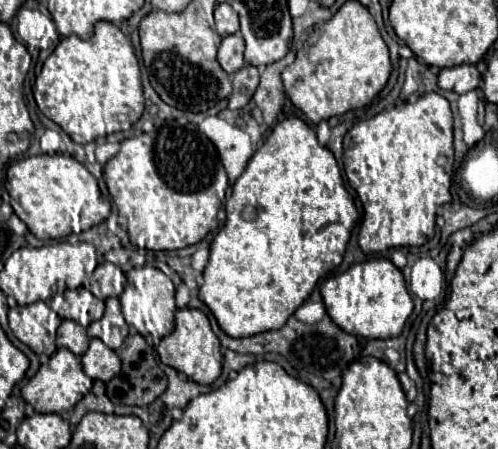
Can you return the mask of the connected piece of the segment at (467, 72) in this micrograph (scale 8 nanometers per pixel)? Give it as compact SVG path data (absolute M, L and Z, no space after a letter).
M459 65L451 69L441 69L439 71L439 81L437 85L445 91L455 91L455 93L467 93L477 89L481 83L481 77L475 69L475 65Z

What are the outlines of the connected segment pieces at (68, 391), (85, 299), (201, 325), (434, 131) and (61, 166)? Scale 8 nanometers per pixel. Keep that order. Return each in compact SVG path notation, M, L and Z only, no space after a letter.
M57 349L57 353L51 355L49 361L41 365L37 375L31 377L21 389L21 395L37 413L61 413L73 409L73 405L91 391L91 385L93 381L83 373L81 361L69 349Z
M79 287L79 289L67 289L65 293L55 295L49 301L49 307L61 317L61 319L71 319L87 327L89 323L101 319L103 315L103 301L99 301L89 289Z
M179 309L175 313L175 331L161 339L157 352L161 363L173 367L179 373L185 373L191 381L199 385L213 385L215 379L221 375L221 345L211 331L207 315L199 309Z
M427 93L427 95L419 97L415 103L407 103L401 109L385 109L379 115L357 123L345 135L345 141L343 141L343 169L345 169L349 185L355 189L355 193L363 205L363 223L359 229L359 247L363 253L379 253L379 251L387 251L391 247L419 247L419 245L427 243L435 235L437 207L451 201L449 187L451 187L451 175L453 175L453 117L451 117L449 101L445 97L441 97L439 93Z
M37 155L37 157L27 157L21 161L15 161L7 169L7 183L5 189L10 195L10 204L14 213L26 224L27 228L37 239L49 241L49 239L61 239L71 233L77 233L77 223L81 231L91 229L93 225L103 223L109 213L111 205L107 199L101 197L97 179L75 159L69 155Z

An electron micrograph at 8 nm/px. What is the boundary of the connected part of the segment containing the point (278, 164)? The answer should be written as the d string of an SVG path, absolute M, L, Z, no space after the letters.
M297 117L277 123L273 133L257 149L243 175L232 185L225 211L227 221L211 243L199 299L211 309L219 327L235 339L281 329L295 309L309 299L319 279L341 265L351 229L359 217L333 153L319 145L315 131Z

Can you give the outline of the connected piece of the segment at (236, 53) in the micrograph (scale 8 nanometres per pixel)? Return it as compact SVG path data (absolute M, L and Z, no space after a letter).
M241 33L227 35L227 37L221 41L221 47L219 47L219 53L217 53L217 61L219 61L219 65L221 65L227 73L235 73L235 71L239 71L239 69L245 65L245 61L243 61L243 51L245 51L243 35L241 35Z

